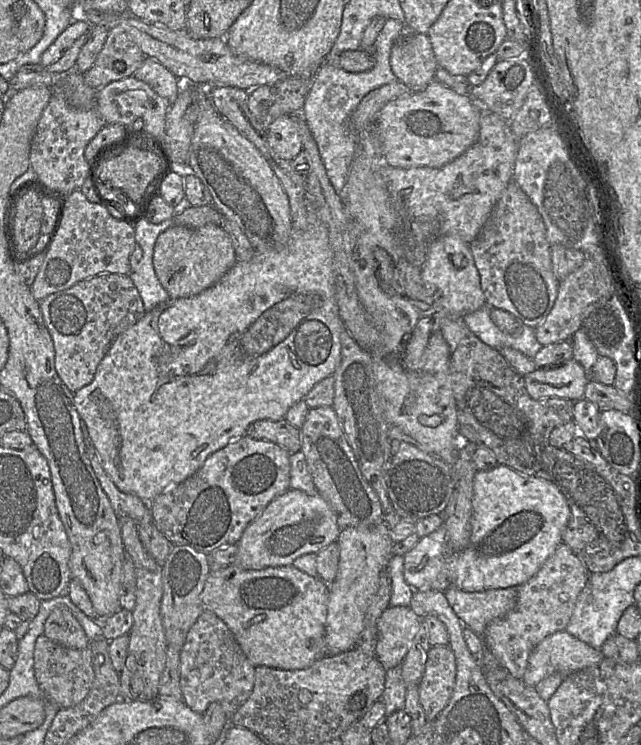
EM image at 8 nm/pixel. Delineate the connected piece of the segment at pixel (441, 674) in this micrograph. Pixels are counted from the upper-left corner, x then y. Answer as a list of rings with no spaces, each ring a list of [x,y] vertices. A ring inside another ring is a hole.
[[[447,645],[431,646],[419,682],[419,701],[429,722],[436,720],[449,702],[456,680],[454,652]]]

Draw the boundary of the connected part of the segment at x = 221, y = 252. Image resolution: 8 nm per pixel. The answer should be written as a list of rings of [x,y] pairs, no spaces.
[[[215,224],[199,228],[172,225],[158,236],[154,247],[154,270],[170,298],[188,298],[200,294],[216,284],[236,262],[229,235]]]

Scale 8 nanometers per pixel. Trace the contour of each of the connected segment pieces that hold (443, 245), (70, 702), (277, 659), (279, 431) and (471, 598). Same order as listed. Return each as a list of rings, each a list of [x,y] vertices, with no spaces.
[[[450,235],[435,240],[427,249],[421,269],[423,280],[433,284],[441,292],[441,307],[448,314],[463,317],[486,304],[470,244],[460,238]]]
[[[42,634],[36,639],[34,647],[34,674],[40,689],[49,701],[60,709],[73,707],[84,700],[92,687],[94,681],[92,652],[89,647],[85,649],[64,647]]]
[[[229,565],[210,571],[201,600],[205,611],[214,613],[234,635],[248,660],[255,666],[281,670],[299,670],[323,658],[325,622],[329,598],[329,584],[291,566],[269,567],[262,570],[245,570]]]
[[[284,418],[279,421],[256,421],[248,426],[245,435],[256,440],[273,442],[290,455],[301,449],[300,429],[290,425]]]
[[[517,586],[478,592],[450,587],[443,593],[464,627],[469,627],[481,637],[486,626],[511,611],[517,600]]]

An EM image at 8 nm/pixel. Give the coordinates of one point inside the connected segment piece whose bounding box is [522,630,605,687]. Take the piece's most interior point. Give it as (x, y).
(561, 653)

